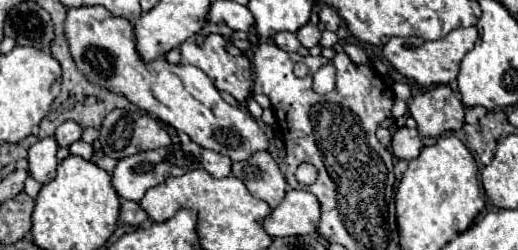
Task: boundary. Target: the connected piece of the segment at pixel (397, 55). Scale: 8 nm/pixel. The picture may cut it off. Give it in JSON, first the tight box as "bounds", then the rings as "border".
{"bounds":[384,27,478,87],"border":[[[464,27],[464,29],[454,29],[442,39],[436,41],[426,41],[422,37],[392,37],[384,45],[384,57],[392,63],[392,67],[406,75],[408,79],[416,81],[418,85],[430,87],[430,85],[442,85],[442,83],[452,83],[458,77],[460,71],[460,61],[462,57],[474,49],[474,43],[478,39],[478,29],[476,27]]]}

